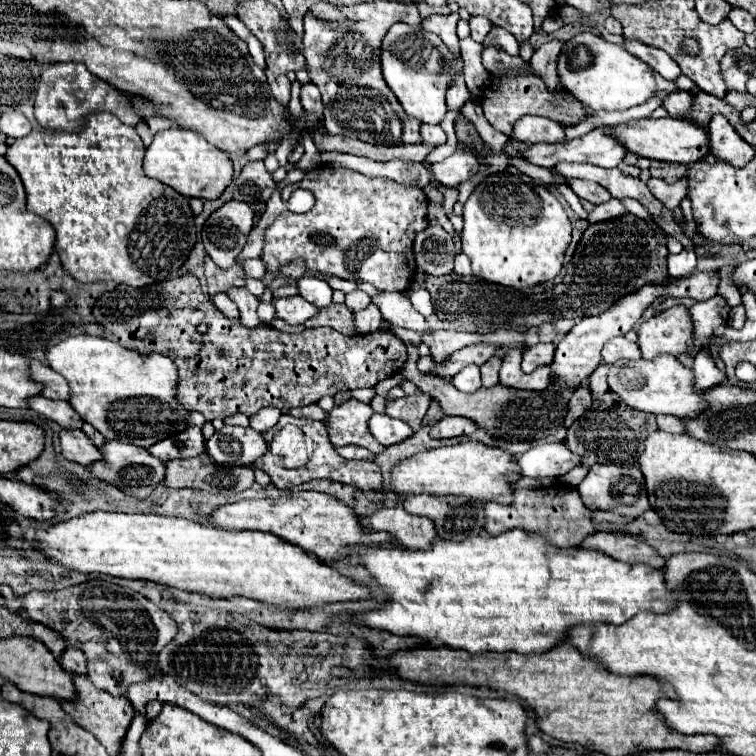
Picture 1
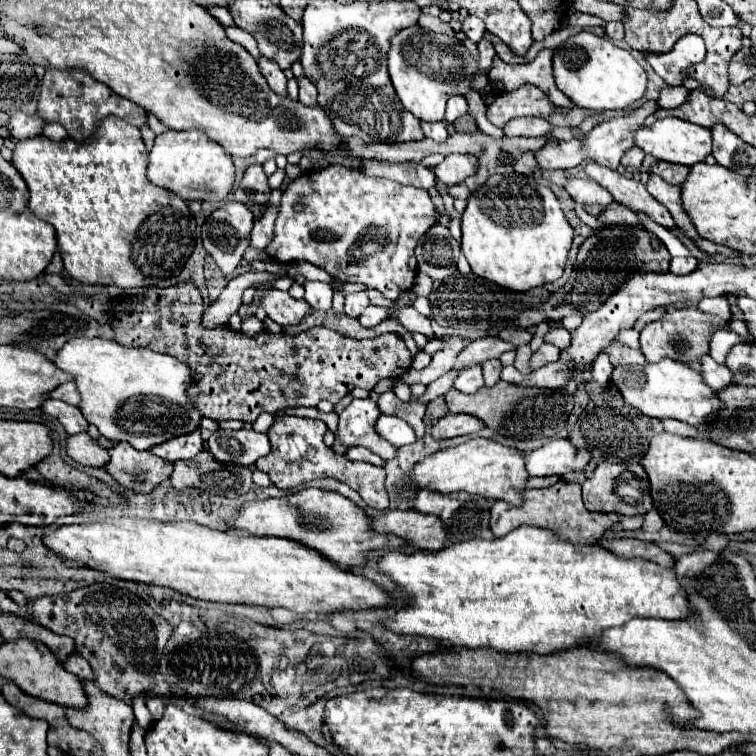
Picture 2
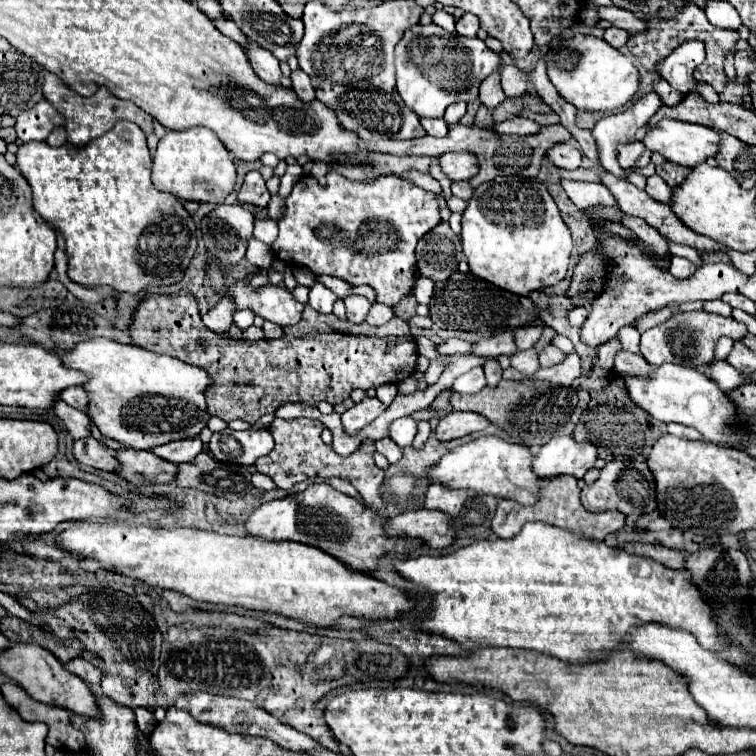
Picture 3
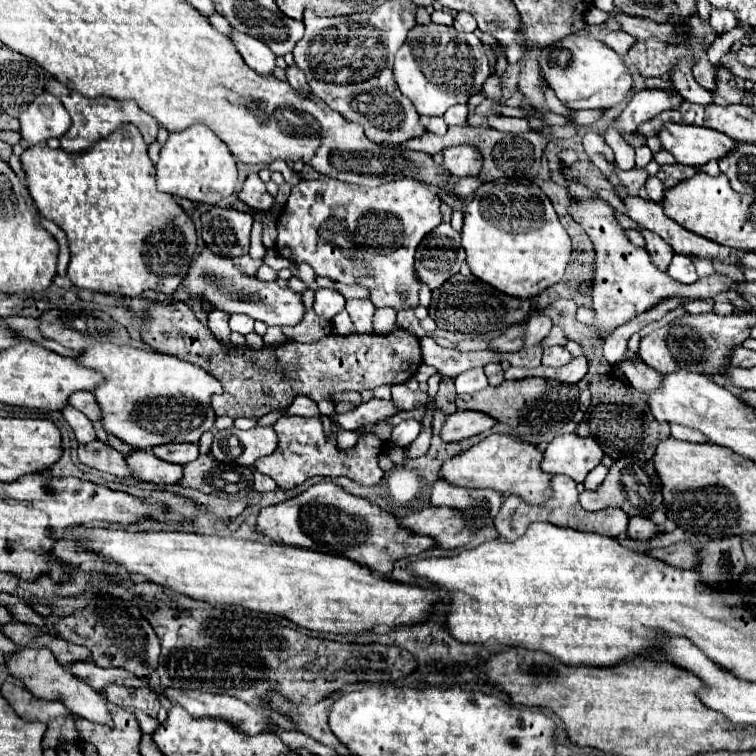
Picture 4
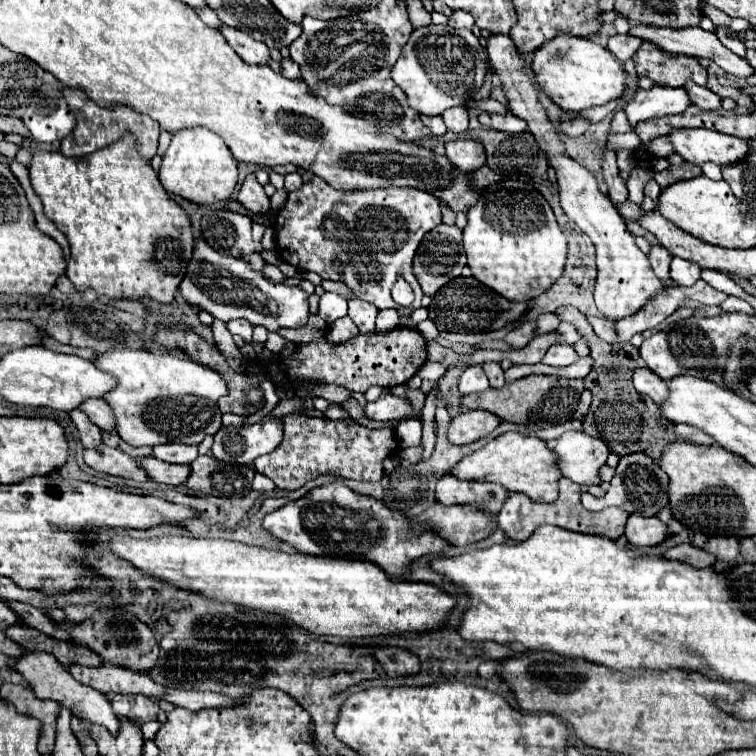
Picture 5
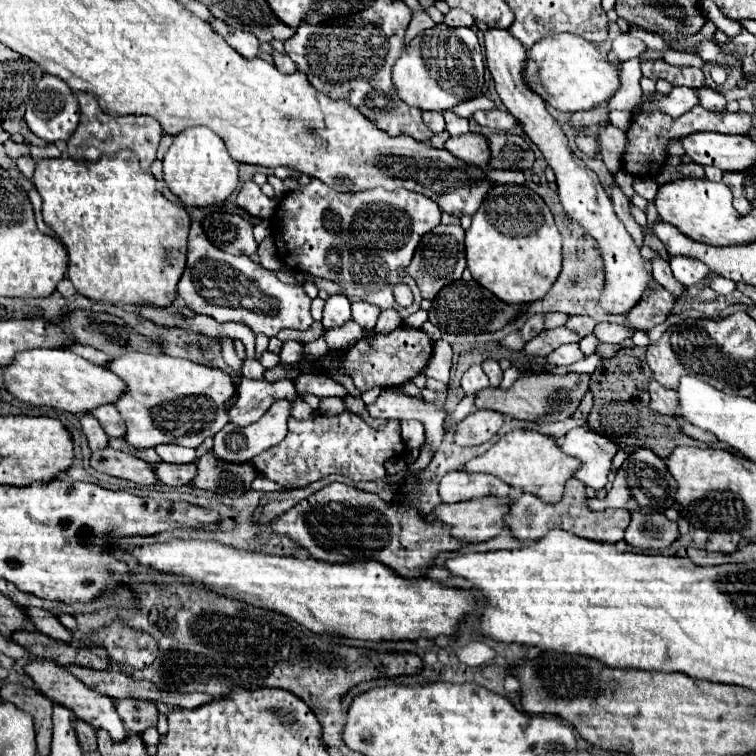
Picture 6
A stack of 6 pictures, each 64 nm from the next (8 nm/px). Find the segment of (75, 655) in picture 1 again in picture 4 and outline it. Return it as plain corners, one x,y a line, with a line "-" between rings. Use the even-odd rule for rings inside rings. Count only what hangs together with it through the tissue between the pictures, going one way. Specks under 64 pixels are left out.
74,662
68,666
76,678
84,680
88,686
92,686
94,690
104,690
108,684
120,684
126,688
140,688
146,686
148,680
140,678
132,672
126,672
122,668
100,668
92,662

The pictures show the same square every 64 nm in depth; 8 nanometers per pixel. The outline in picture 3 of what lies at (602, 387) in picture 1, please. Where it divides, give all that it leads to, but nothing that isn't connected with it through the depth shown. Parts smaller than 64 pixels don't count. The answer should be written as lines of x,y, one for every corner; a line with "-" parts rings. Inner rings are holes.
612,338
604,344
598,346
598,358
600,358
600,368
604,368
604,372
614,368
614,354
622,350
622,344
618,338

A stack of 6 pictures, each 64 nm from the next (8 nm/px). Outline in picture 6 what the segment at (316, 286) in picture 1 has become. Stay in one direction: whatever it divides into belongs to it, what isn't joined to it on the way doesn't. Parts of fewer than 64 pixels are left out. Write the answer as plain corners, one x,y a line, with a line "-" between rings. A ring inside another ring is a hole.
330,296
330,298
326,300
324,318
322,318
324,330
340,328
340,326
344,326
350,318
352,318
352,314
350,314
350,302
348,302
346,296

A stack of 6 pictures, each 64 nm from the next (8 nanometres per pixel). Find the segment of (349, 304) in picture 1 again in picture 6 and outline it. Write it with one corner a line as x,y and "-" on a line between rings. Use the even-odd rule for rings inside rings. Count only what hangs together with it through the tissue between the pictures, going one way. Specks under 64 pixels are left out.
354,302
352,304
352,320
358,322
364,330
374,330
376,320
380,316
380,308
368,304
368,302

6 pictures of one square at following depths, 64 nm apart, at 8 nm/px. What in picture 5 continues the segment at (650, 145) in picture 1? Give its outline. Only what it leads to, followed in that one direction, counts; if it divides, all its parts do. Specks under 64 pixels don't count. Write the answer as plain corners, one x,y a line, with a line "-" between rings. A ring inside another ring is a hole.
704,128
676,130
670,134
670,138
676,152
690,164
714,162
718,166
728,166
744,160
750,152
748,140
720,134
716,130

